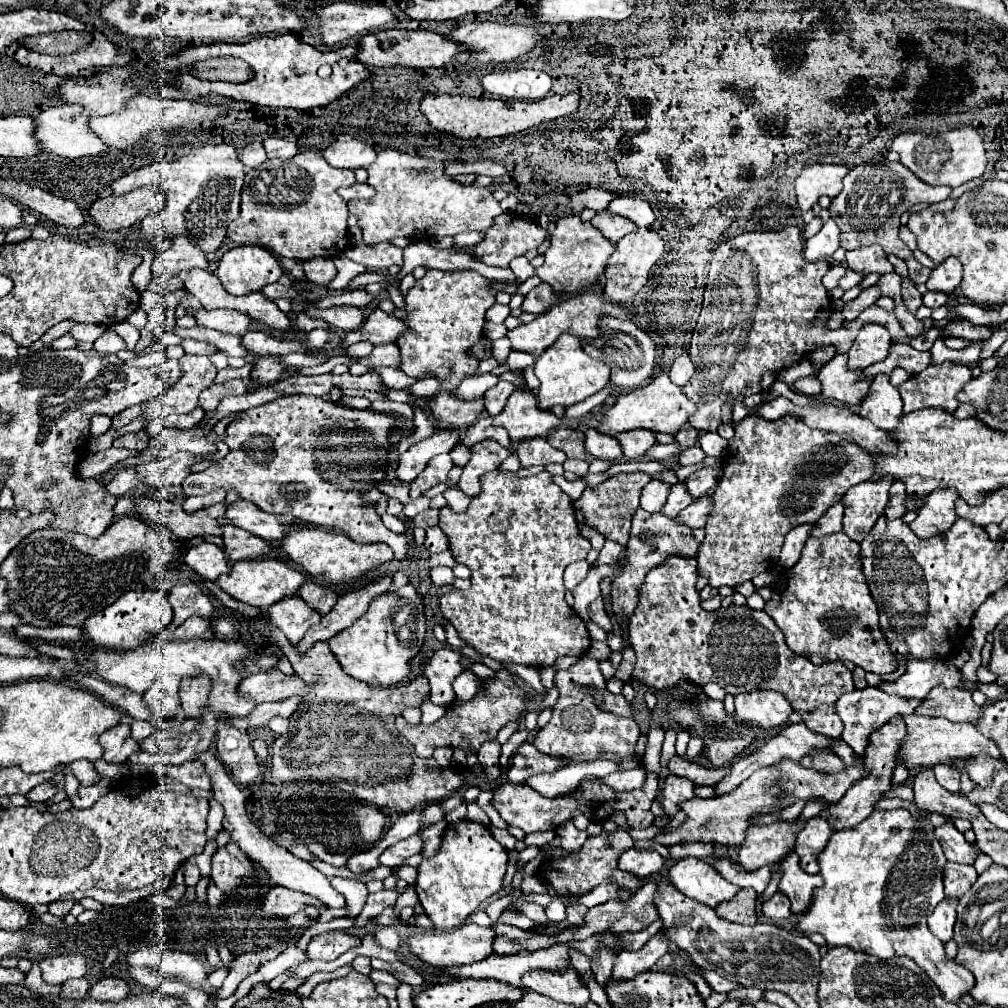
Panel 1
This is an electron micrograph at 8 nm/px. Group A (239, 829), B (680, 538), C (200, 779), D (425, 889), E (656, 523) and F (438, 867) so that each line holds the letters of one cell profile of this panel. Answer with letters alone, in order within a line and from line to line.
A
B E
C
D F

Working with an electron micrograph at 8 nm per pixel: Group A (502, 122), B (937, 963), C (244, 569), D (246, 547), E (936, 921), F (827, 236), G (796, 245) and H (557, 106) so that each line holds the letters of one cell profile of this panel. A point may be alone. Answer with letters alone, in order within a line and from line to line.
A H
B
C
D
E
F
G

